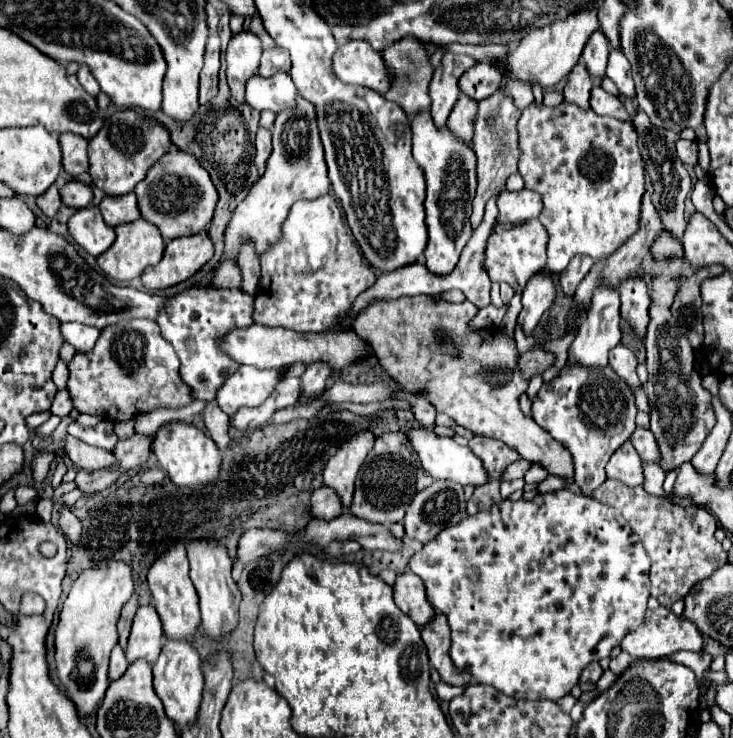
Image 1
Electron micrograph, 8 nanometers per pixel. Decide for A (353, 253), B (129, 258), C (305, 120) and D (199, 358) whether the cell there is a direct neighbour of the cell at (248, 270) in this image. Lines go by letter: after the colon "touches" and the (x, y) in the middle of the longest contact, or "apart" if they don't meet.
A: touches (259, 275)
B: apart
C: touches (253, 244)
D: touches (246, 292)

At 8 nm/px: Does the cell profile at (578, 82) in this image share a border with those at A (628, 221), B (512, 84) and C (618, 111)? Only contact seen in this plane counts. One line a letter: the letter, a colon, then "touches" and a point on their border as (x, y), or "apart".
A: touches (575, 104)
B: apart
C: touches (589, 96)

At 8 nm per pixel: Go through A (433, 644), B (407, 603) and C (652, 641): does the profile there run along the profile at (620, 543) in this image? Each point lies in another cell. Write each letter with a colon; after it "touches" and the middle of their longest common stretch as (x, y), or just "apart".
A: touches (450, 643)
B: touches (425, 589)
C: touches (636, 628)

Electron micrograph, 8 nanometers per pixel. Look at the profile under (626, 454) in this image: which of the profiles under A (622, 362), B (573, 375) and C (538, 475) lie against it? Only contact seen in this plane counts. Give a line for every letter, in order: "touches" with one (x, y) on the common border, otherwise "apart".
A: apart
B: touches (611, 455)
C: apart

